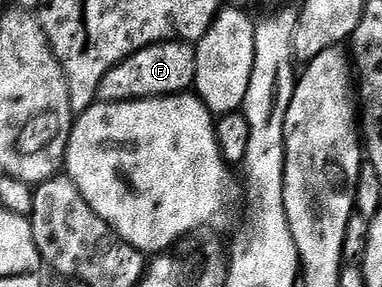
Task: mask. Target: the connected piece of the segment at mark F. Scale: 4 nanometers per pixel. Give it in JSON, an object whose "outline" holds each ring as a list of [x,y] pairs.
{"outline":[[[165,40],[163,44],[151,44],[138,50],[130,58],[118,62],[96,91],[97,101],[101,104],[124,104],[128,100],[152,100],[156,96],[179,96],[187,93],[196,83],[196,50],[191,43],[182,40]]]}

